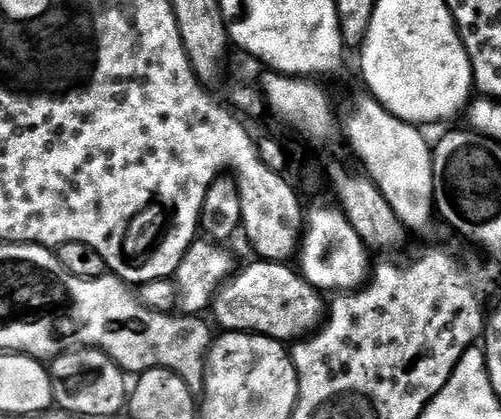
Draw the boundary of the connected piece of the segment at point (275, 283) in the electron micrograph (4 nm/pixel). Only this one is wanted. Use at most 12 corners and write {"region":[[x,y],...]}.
{"region":[[258,259],[212,298],[225,332],[293,342],[322,323],[322,293]]}

